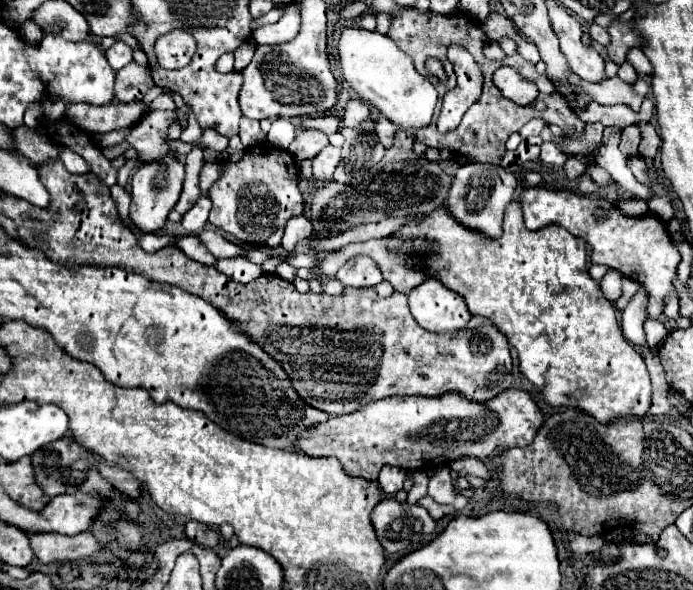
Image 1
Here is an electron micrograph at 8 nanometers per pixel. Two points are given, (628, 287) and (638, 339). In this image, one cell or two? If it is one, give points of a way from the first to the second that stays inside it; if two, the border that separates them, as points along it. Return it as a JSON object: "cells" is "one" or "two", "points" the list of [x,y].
{"cells":"two","points":[[619,314],[630,303],[630,298],[635,294],[635,291],[638,291],[640,284]]}

